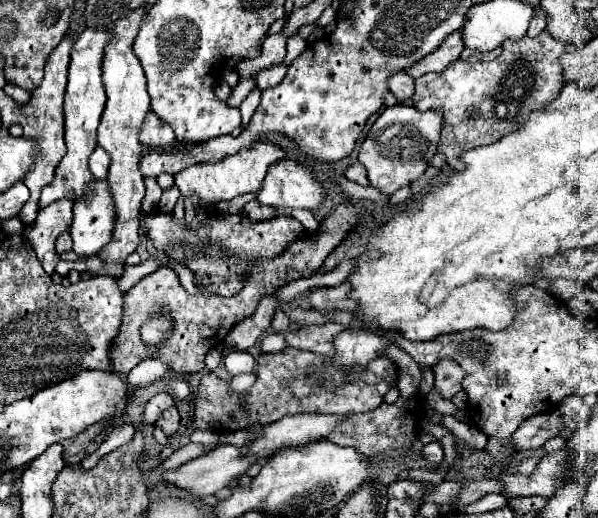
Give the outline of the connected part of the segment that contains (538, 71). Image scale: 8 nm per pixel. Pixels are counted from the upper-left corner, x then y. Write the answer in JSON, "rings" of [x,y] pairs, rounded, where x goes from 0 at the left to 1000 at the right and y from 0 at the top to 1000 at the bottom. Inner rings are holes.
{"rings":[[[915,58],[901,69],[875,69],[868,77],[844,77],[841,100],[824,120],[774,120],[764,116],[741,139],[711,143],[694,154],[694,181],[701,189],[694,208],[734,212],[741,208],[744,243],[737,251],[734,293],[744,297],[747,317],[758,328],[774,328],[771,301],[798,282],[824,278],[844,259],[855,259],[885,228],[891,212],[905,212],[921,201],[921,166],[928,166],[928,143],[938,143],[935,108],[968,97],[965,85],[935,81]]]}

